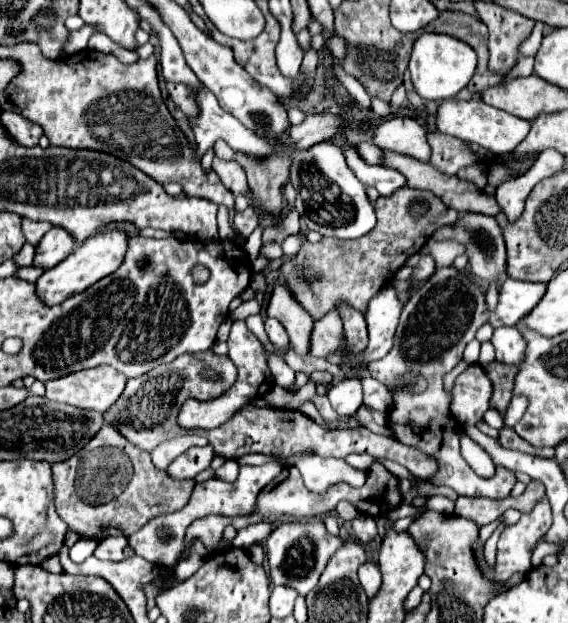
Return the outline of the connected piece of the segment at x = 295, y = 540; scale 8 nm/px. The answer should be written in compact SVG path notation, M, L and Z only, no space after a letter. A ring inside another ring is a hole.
M310 520L310 522L284 522L276 526L276 530L266 538L266 556L270 564L270 578L278 586L290 586L300 596L306 596L316 584L326 568L330 556L340 548L342 540L336 536L330 536L322 520Z

